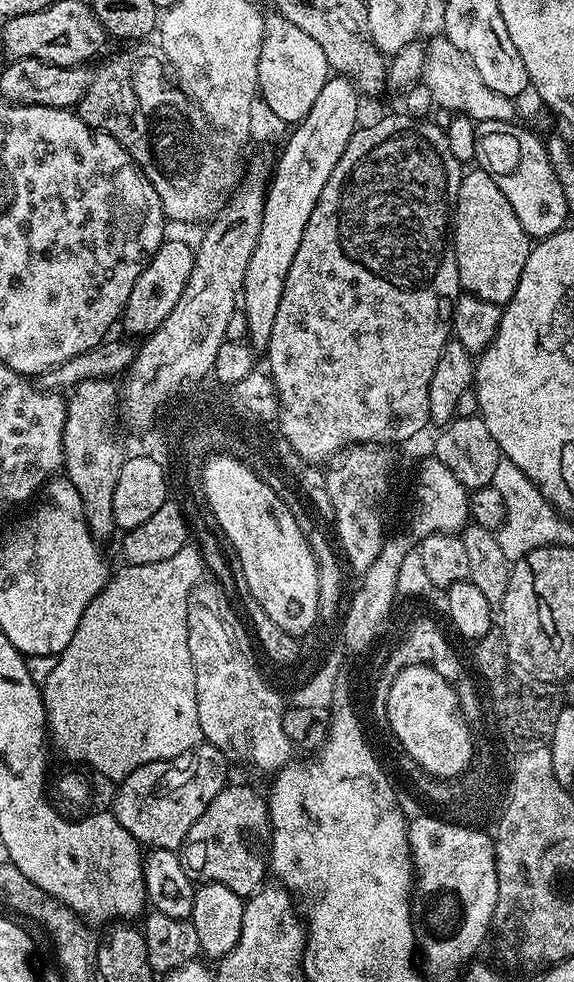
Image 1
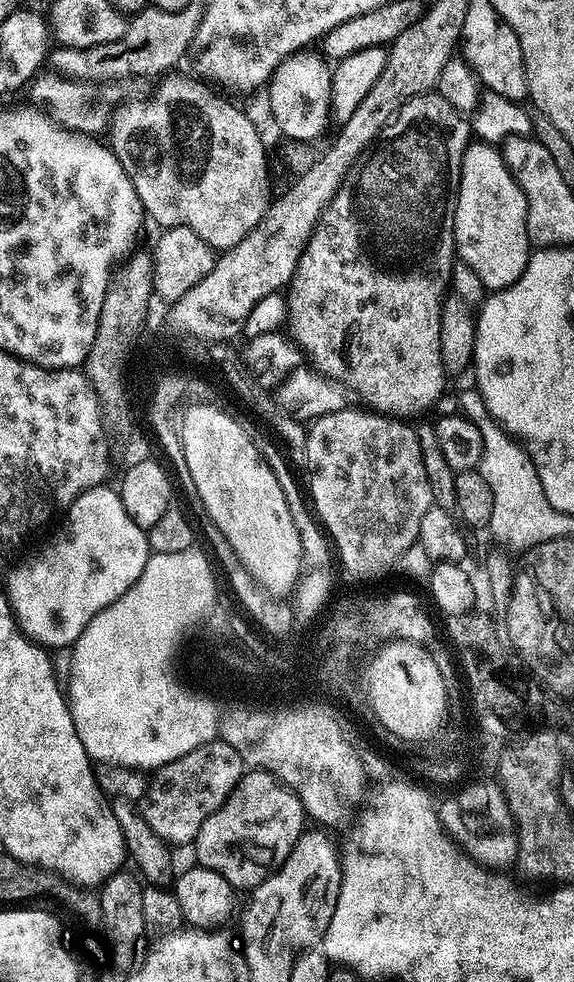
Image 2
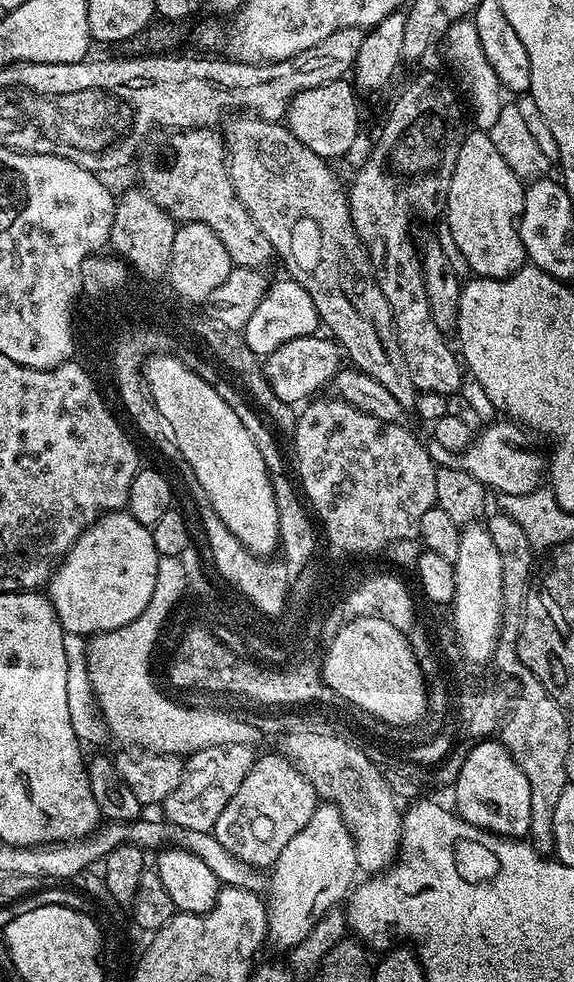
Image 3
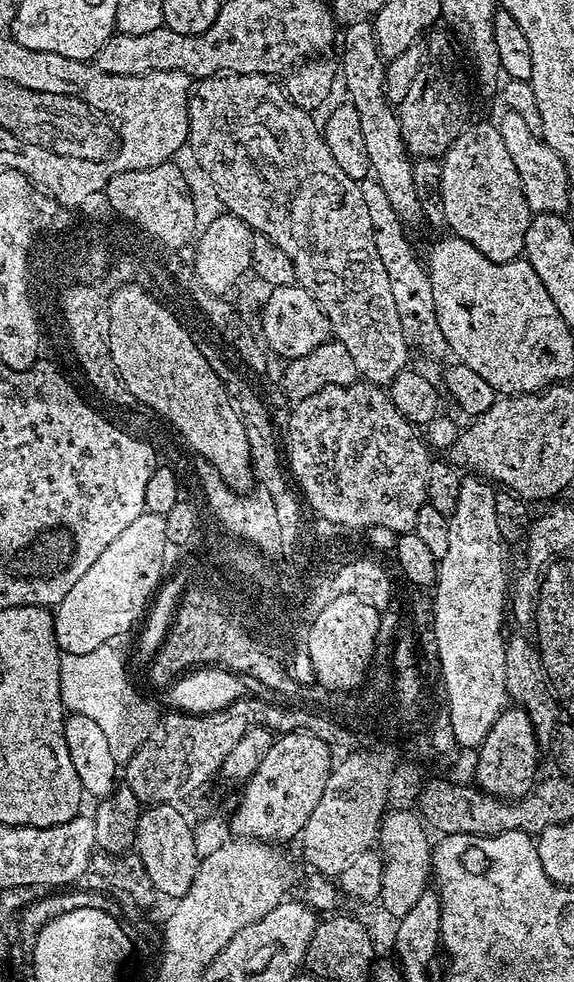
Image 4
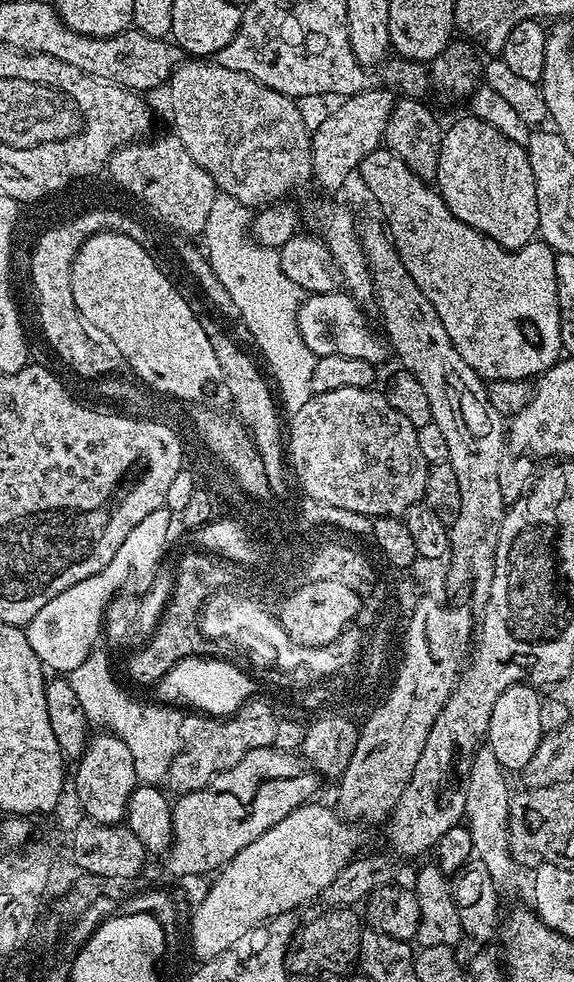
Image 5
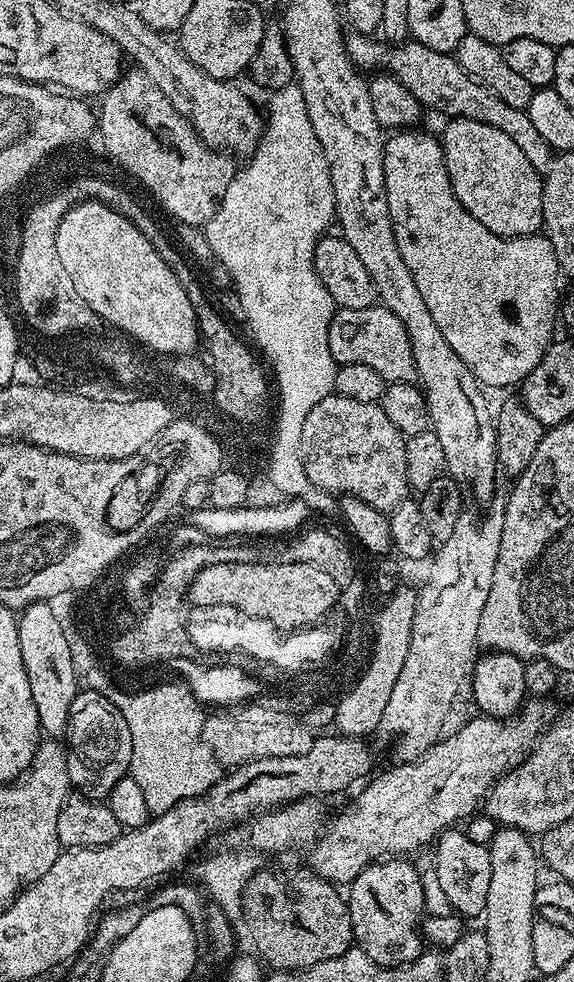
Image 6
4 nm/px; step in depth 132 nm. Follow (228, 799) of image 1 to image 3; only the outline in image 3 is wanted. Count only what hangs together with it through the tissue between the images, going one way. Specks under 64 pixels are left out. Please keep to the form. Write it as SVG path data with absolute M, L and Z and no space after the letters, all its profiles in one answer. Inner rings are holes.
M283 754L257 755L237 793L226 803L214 827L214 835L226 850L255 868L271 869L278 854L286 850L286 842L310 822L318 797L314 786L305 778L295 763Z

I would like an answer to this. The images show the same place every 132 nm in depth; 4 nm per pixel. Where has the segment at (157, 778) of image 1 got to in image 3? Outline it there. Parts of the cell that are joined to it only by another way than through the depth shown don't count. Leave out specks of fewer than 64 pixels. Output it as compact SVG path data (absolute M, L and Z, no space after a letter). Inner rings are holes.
M230 743L226 746L212 746L203 748L201 751L191 753L185 761L184 772L179 780L178 787L175 787L165 799L162 805L163 817L174 822L175 825L183 826L188 830L211 831L218 820L218 815L226 808L226 803L237 793L246 774L250 772L256 754L251 745L242 743Z

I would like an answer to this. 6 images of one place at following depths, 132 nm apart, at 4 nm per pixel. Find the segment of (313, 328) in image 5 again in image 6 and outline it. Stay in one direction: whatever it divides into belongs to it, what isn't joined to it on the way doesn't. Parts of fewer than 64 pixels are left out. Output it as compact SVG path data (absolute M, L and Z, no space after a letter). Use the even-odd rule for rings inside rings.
M379 303L362 310L337 308L330 322L328 345L337 365L370 366L370 370L378 370L378 374L385 382L410 383L417 379L410 334L406 334L406 326L402 326L402 318L398 318L398 314L394 314Z

